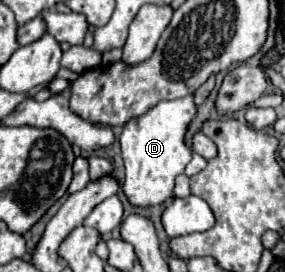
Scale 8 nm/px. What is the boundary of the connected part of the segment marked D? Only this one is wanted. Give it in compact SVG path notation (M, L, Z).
M192 96L180 100L162 100L144 116L132 118L120 136L124 156L124 194L132 206L148 208L164 204L174 196L174 178L184 172L192 158L192 150L184 144L184 132L196 114Z

